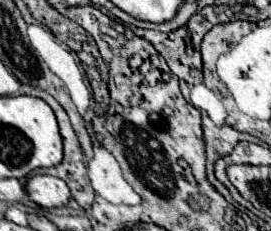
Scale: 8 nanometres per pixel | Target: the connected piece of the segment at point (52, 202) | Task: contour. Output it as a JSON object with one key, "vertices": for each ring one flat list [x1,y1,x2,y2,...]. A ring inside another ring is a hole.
{"vertices":[[48,174,32,176,30,182,26,184,26,190,28,190,28,198,40,204,42,208,62,208,72,198,72,192,68,192,68,184]]}

